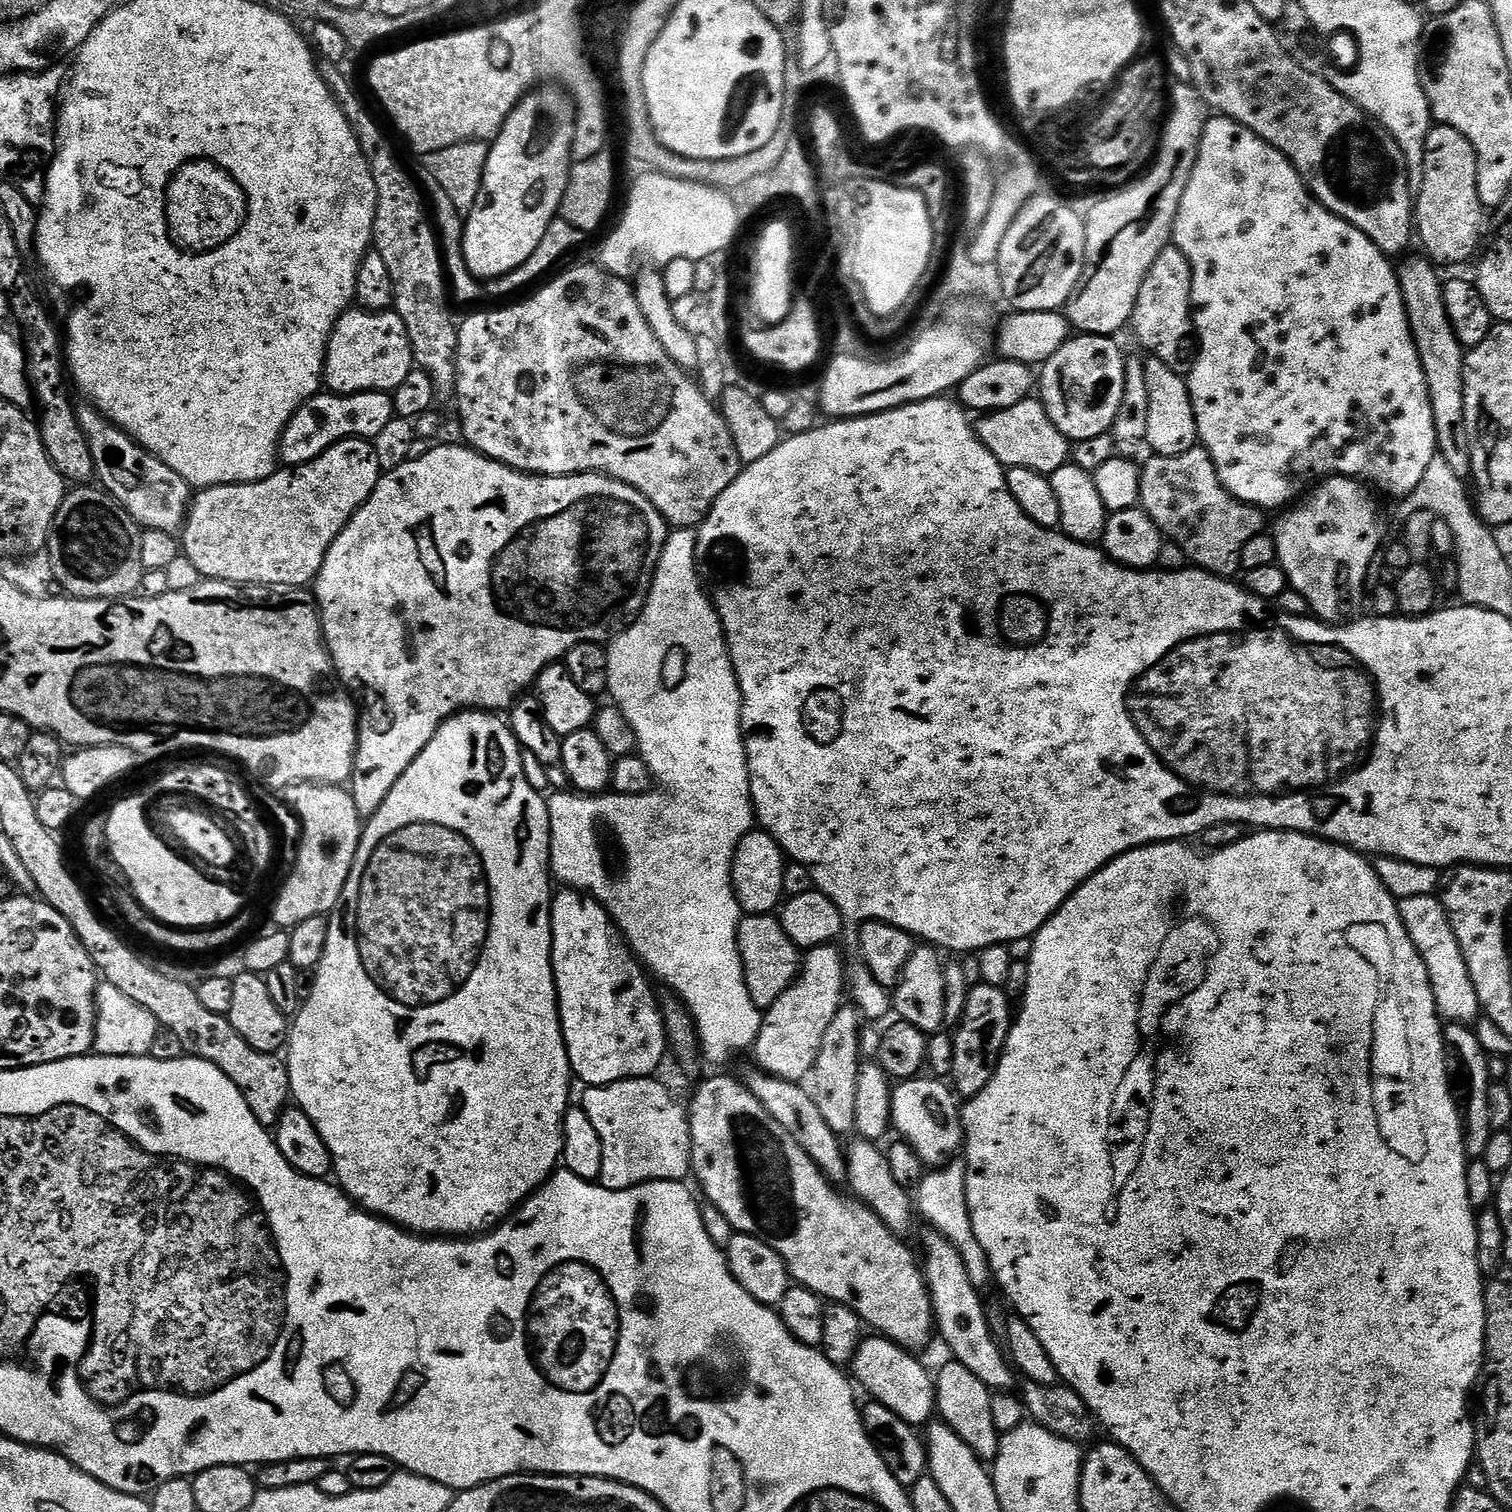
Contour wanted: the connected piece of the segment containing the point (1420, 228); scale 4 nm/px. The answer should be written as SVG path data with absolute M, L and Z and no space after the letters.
M1436 124L1429 128L1424 147L1424 177L1414 196L1414 232L1428 251L1427 259L1441 266L1464 264L1472 255L1475 257L1481 251L1484 215L1486 209L1478 198L1478 162L1474 146L1450 126Z

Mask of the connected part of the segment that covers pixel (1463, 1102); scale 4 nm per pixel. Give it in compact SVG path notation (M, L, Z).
M1445 1023L1443 1029L1444 1061L1448 1063L1448 1079L1452 1085L1452 1094L1456 1097L1456 1109L1460 1112L1464 1125L1464 1151L1469 1157L1483 1158L1486 1154L1486 1142L1490 1142L1493 1134L1488 1097L1489 1055L1482 1050L1482 1042L1478 1042L1475 1031L1469 1025Z

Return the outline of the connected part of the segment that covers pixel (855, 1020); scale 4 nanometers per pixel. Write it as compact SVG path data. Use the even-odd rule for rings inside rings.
M841 1006L834 1014L830 1026L826 1026L826 1035L818 1050L818 1058L810 1073L810 1091L826 1126L834 1130L838 1138L844 1138L847 1132L855 1129L854 1097L858 1086L858 1070L862 1063L862 1015L855 1006Z

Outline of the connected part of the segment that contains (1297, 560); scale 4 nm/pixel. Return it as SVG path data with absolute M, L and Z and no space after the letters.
M1333 476L1317 483L1311 492L1312 497L1305 504L1297 503L1289 507L1283 513L1285 516L1277 522L1276 532L1274 531L1276 558L1288 576L1289 585L1304 595L1309 609L1323 623L1343 626L1361 615L1360 603L1363 600L1365 603L1366 600L1364 583L1368 580L1368 567L1371 566L1376 551L1378 556L1385 543L1384 524L1380 521L1380 512L1376 509L1375 502L1372 501L1373 493L1355 478Z

